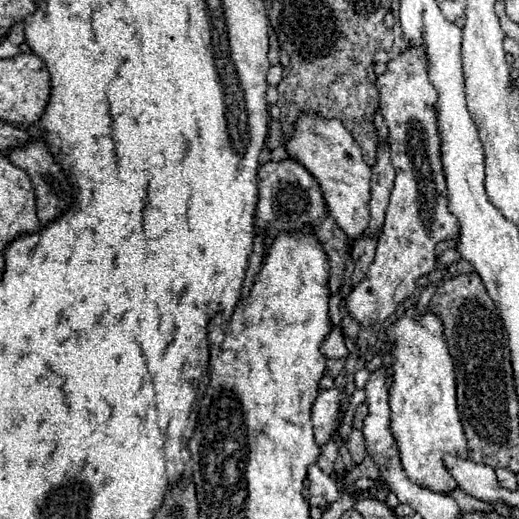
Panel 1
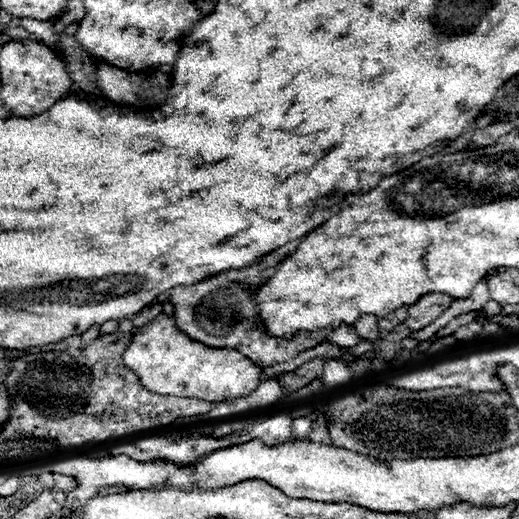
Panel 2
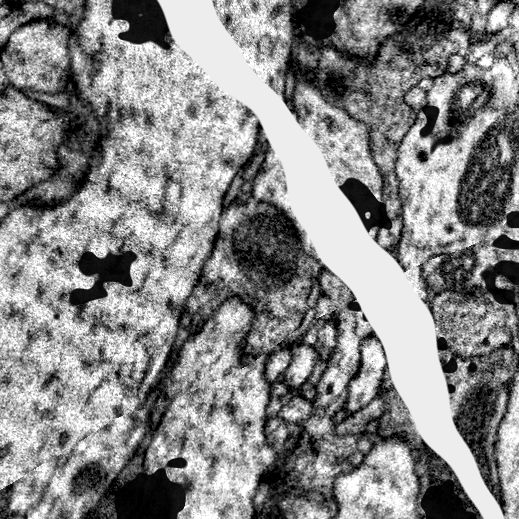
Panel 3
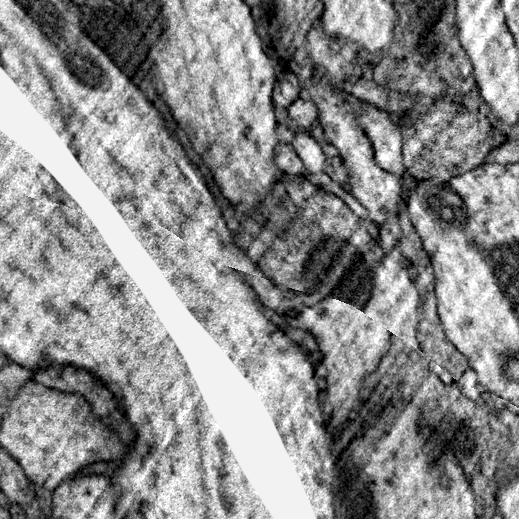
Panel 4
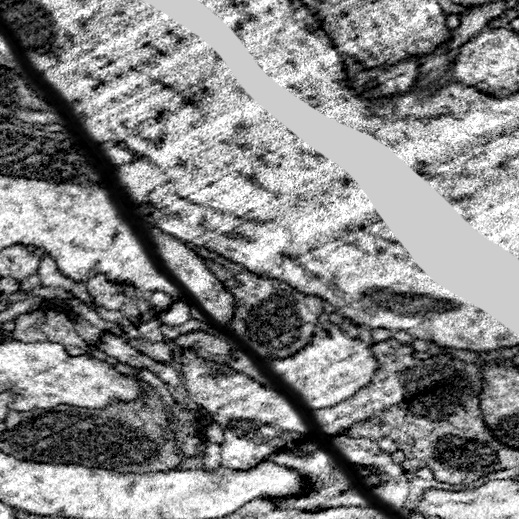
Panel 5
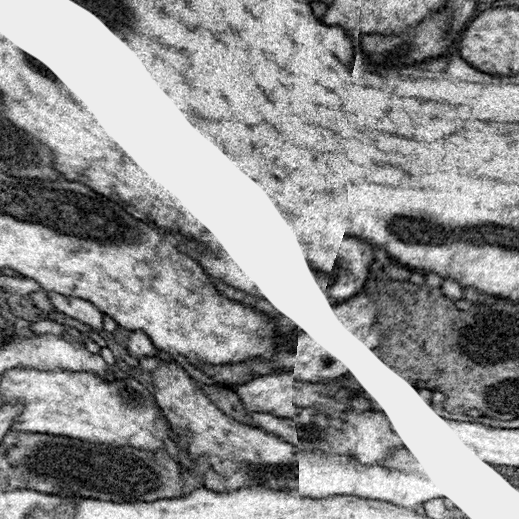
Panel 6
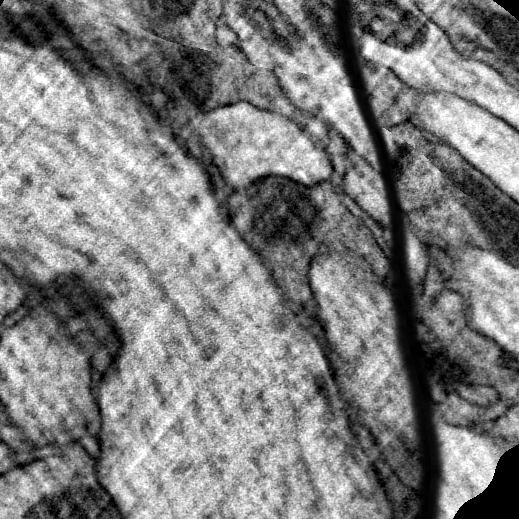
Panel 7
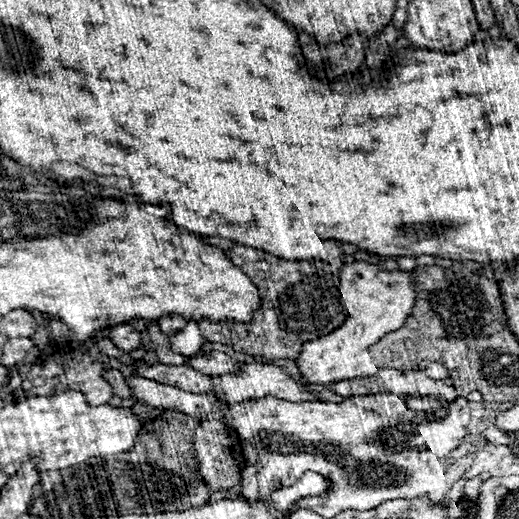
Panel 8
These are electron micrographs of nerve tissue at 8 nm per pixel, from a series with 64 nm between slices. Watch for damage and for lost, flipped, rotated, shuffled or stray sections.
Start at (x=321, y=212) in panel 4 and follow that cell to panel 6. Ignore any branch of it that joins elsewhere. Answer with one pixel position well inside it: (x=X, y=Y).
(x=338, y=271)

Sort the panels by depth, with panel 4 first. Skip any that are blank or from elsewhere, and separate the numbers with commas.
4, 3, 7, 8, 5, 2, 1, 6

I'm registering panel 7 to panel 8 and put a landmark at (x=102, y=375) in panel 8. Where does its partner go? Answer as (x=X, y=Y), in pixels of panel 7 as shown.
(x=433, y=314)

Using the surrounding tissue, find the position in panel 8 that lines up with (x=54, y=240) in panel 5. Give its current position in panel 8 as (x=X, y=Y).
(x=53, y=297)

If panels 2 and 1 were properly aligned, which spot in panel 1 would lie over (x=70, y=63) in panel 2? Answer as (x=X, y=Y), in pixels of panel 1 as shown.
(x=12, y=130)

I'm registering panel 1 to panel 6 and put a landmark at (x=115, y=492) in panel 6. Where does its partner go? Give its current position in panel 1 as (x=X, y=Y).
(x=498, y=338)

